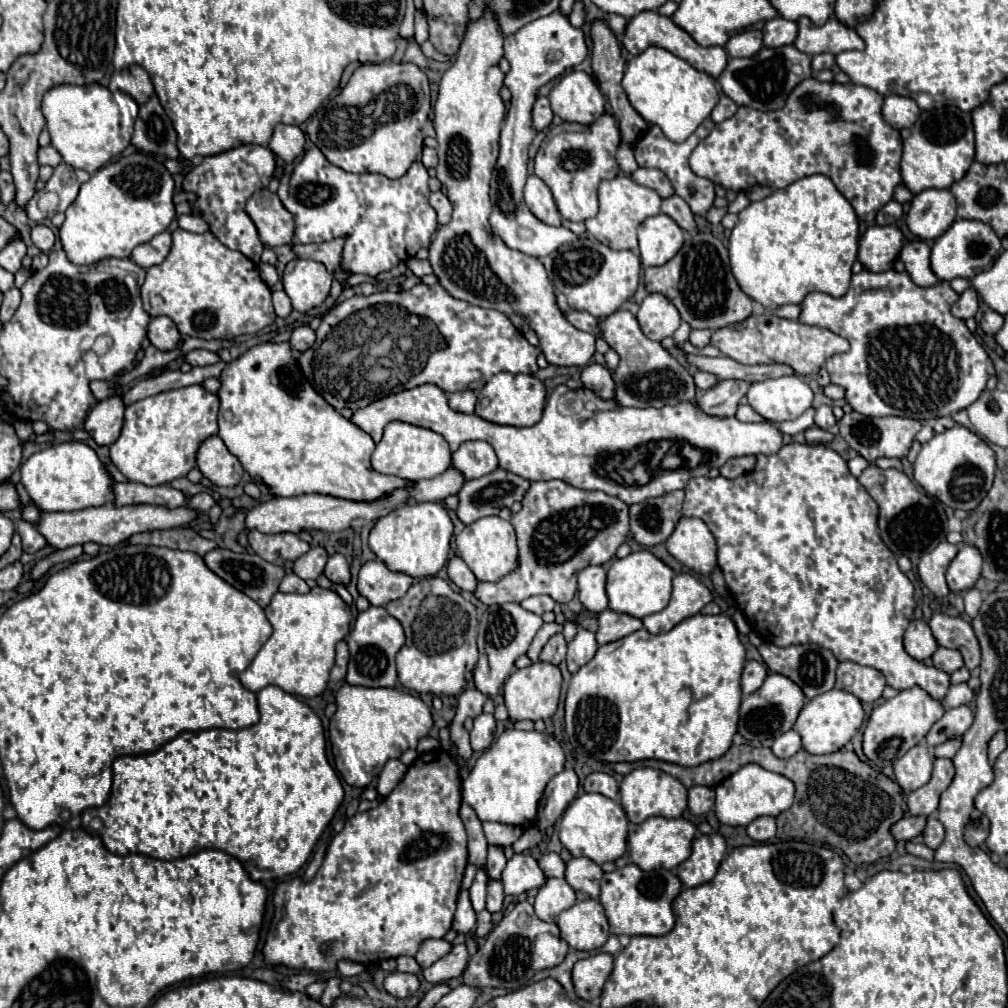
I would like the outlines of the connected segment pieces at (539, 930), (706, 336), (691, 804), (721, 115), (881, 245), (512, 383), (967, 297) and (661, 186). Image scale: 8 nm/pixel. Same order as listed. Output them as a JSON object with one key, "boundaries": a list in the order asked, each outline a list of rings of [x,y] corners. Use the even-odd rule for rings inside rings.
{"boundaries":[[[[524,901],[504,915],[504,919],[490,931],[484,945],[468,961],[464,971],[464,983],[480,989],[504,987],[514,991],[528,985],[534,973],[560,965],[566,953],[568,953],[568,943],[560,937],[558,925],[538,919],[534,907],[528,901]]],[[[708,329],[692,331],[692,333],[690,333],[690,343],[692,343],[694,347],[698,347],[698,349],[702,349],[704,345],[708,345],[708,343],[710,343],[710,333],[708,333]]],[[[696,785],[688,789],[688,809],[692,815],[704,815],[714,807],[714,787]]],[[[720,93],[720,101],[718,101],[718,105],[714,107],[714,111],[712,111],[710,117],[712,117],[714,123],[720,123],[720,121],[732,117],[732,115],[736,113],[736,109],[738,109],[738,105],[736,105],[730,97],[726,97],[724,93]]],[[[872,225],[860,237],[858,259],[868,271],[884,271],[894,265],[902,249],[902,233],[898,227]]],[[[502,371],[494,375],[480,391],[478,403],[476,403],[476,415],[498,425],[530,427],[540,421],[544,405],[546,405],[546,387],[540,379],[536,379],[534,375],[522,375],[522,373],[514,375],[514,373]]],[[[974,287],[966,289],[960,299],[952,305],[952,313],[960,319],[968,319],[968,317],[974,317],[978,313],[978,307],[980,307],[980,295]]],[[[640,167],[640,169],[636,169],[636,171],[632,173],[632,179],[634,179],[636,183],[644,185],[644,187],[654,189],[662,199],[674,195],[674,189],[672,189],[668,177],[666,177],[660,169],[642,169],[642,167]]]]}

